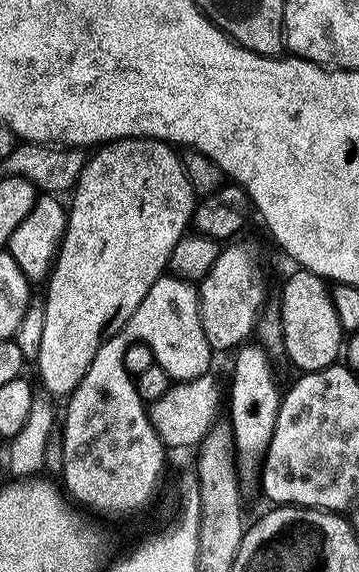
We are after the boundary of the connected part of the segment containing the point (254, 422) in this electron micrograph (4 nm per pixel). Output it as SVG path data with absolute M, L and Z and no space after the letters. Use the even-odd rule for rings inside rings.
M245 343L235 350L232 361L232 386L226 389L226 405L236 452L238 454L238 476L245 486L255 486L258 470L262 464L264 452L274 431L276 415L280 410L281 392L276 391L276 377L272 374L272 365L268 362L268 349L256 343Z

